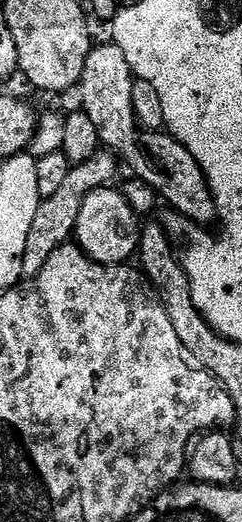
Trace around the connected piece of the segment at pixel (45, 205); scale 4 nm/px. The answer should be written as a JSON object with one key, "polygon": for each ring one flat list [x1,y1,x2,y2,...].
{"polygon":[[73,165,69,168,66,180,62,182,62,188,55,195,43,198,38,207,38,215,34,215,34,224,30,226,30,236,26,238,26,251,22,255,22,271,24,277,35,279,46,267,46,259,58,251,75,234,78,223,78,211,82,211,82,203,86,195,95,189,103,189,109,184,108,177,104,173,92,173,93,166]]}

